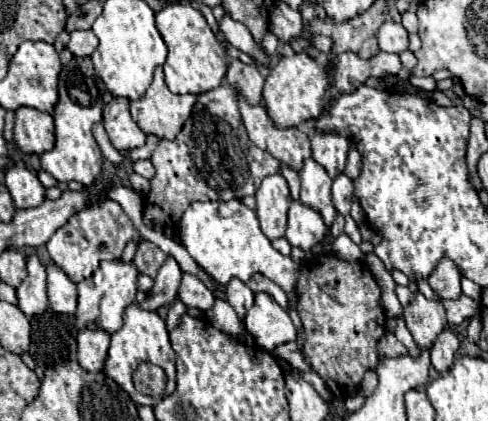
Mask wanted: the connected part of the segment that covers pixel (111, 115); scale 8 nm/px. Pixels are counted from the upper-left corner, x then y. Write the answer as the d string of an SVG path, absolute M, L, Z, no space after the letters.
M115 97L111 103L103 107L103 123L105 131L117 151L129 151L145 145L147 135L139 129L129 113L129 101Z

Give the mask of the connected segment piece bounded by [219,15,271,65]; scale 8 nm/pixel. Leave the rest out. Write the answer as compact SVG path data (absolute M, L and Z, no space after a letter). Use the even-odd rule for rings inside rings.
M225 15L223 19L219 19L219 29L221 29L223 37L225 37L233 47L237 47L239 51L247 53L247 55L253 57L255 61L261 61L263 65L269 65L271 59L269 59L267 53L263 53L257 45L253 45L255 41L251 39L251 33L247 31L247 27L245 27L243 23L233 21L229 15Z

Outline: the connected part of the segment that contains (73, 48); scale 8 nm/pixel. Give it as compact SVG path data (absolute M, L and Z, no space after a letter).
M91 29L87 31L73 31L71 33L71 41L67 43L67 49L75 55L75 57L91 57L97 49L99 41L93 35Z

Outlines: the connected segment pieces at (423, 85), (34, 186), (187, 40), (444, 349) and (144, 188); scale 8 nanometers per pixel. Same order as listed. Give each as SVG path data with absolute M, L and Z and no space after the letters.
M411 74L409 76L409 83L418 89L429 92L434 92L437 89L437 83L432 77L417 77Z
M9 167L5 173L5 185L17 209L39 207L45 201L45 187L27 167Z
M183 3L165 5L159 13L155 13L155 21L169 49L163 69L165 69L165 83L171 89L171 93L201 95L223 83L223 77L227 71L225 49L219 45L205 17L195 7L183 5Z
M445 329L431 347L431 365L443 373L455 361L455 353L459 349L459 339L451 329Z
M133 173L130 176L132 189L134 189L140 195L147 195L150 189L150 181L145 179L139 174Z

